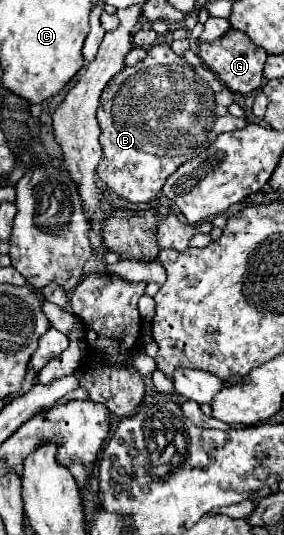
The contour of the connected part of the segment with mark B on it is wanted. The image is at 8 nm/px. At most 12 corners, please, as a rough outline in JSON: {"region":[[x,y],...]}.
{"region":[[168,44],[102,92],[100,180],[130,202],[222,132],[232,92]]}

